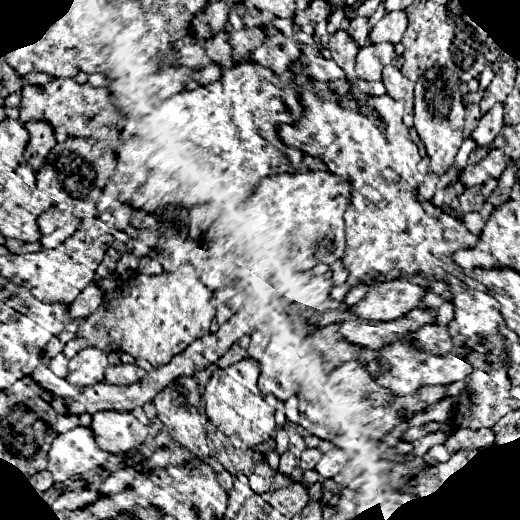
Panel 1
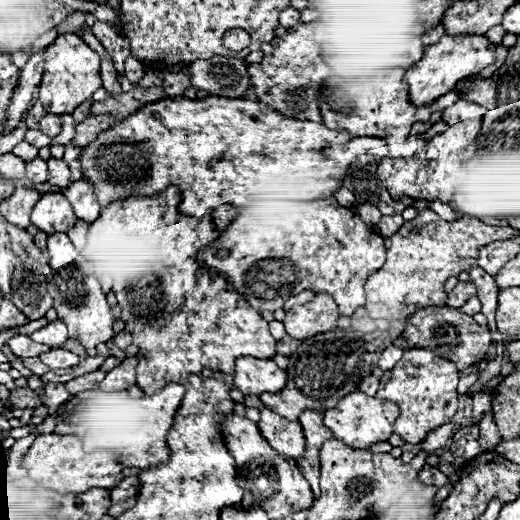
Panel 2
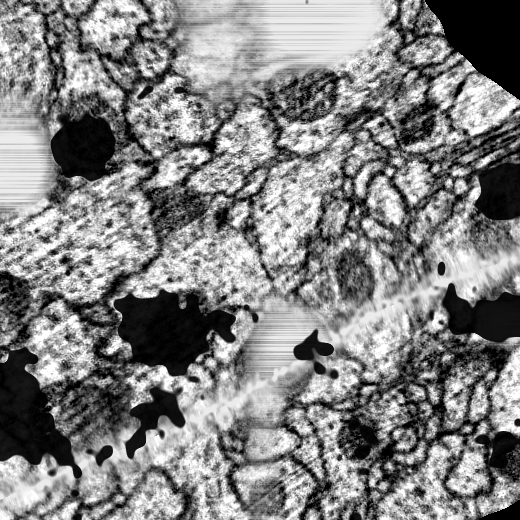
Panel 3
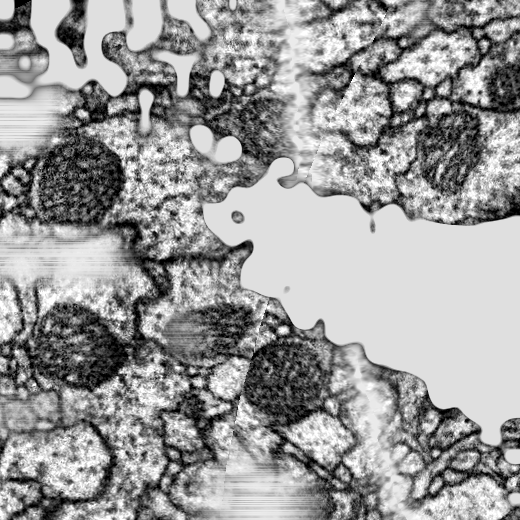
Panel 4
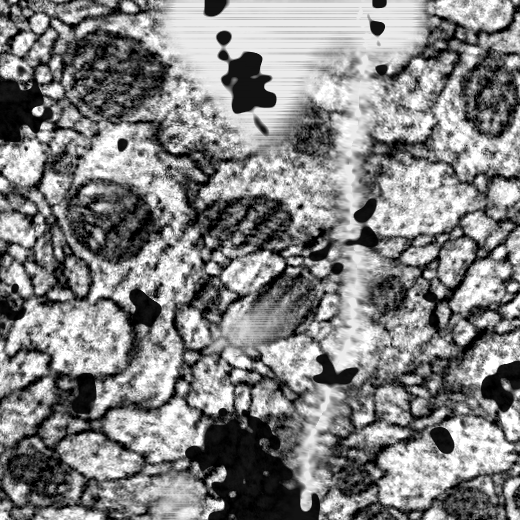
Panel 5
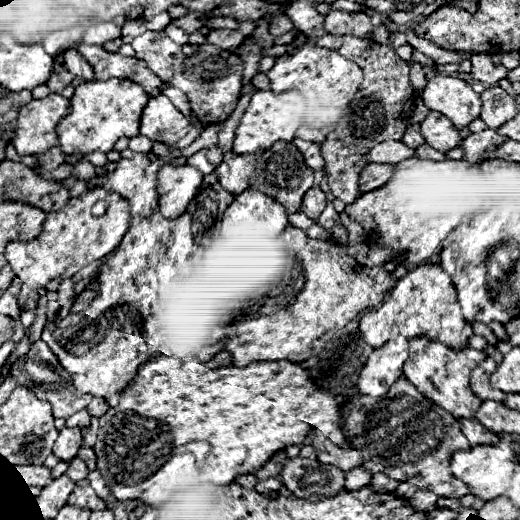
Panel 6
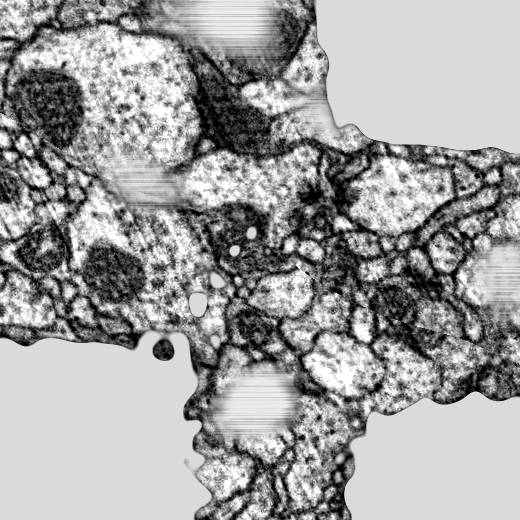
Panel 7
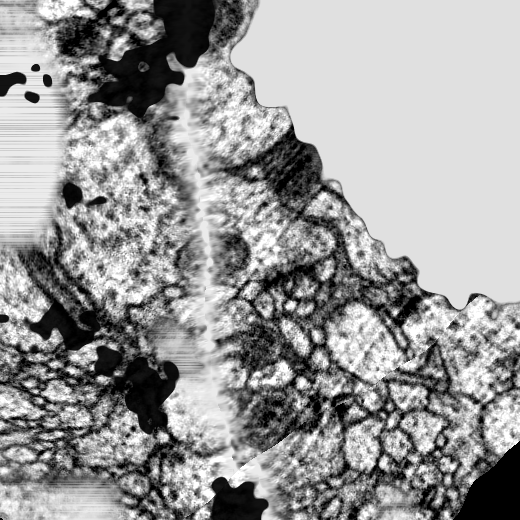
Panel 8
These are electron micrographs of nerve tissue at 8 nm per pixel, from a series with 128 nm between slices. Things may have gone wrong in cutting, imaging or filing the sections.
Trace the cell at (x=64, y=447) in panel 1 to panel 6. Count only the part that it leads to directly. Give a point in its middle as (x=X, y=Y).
(x=455, y=98)

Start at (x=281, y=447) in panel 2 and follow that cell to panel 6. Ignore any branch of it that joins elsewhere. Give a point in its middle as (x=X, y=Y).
(x=162, y=121)

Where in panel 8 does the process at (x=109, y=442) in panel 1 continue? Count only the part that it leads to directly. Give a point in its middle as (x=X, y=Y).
(x=372, y=395)

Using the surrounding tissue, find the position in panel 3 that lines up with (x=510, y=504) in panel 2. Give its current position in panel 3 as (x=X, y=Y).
(x=502, y=381)

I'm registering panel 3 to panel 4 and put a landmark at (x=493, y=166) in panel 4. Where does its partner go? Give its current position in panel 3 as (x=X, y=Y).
(x=351, y=73)

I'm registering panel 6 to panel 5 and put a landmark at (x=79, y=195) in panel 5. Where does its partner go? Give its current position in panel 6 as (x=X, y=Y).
(x=67, y=345)

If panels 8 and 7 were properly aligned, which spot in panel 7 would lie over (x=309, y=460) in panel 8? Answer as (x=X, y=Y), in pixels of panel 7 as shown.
(x=476, y=355)

